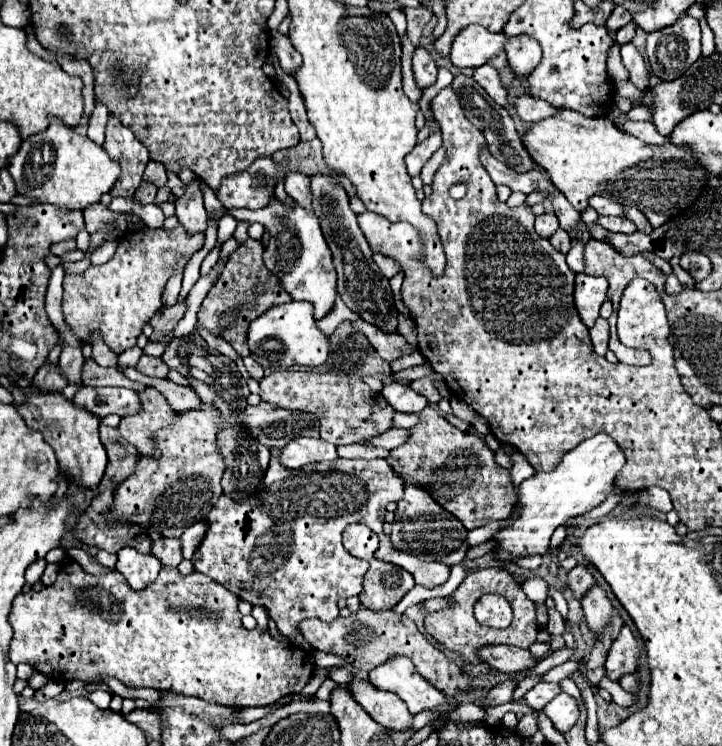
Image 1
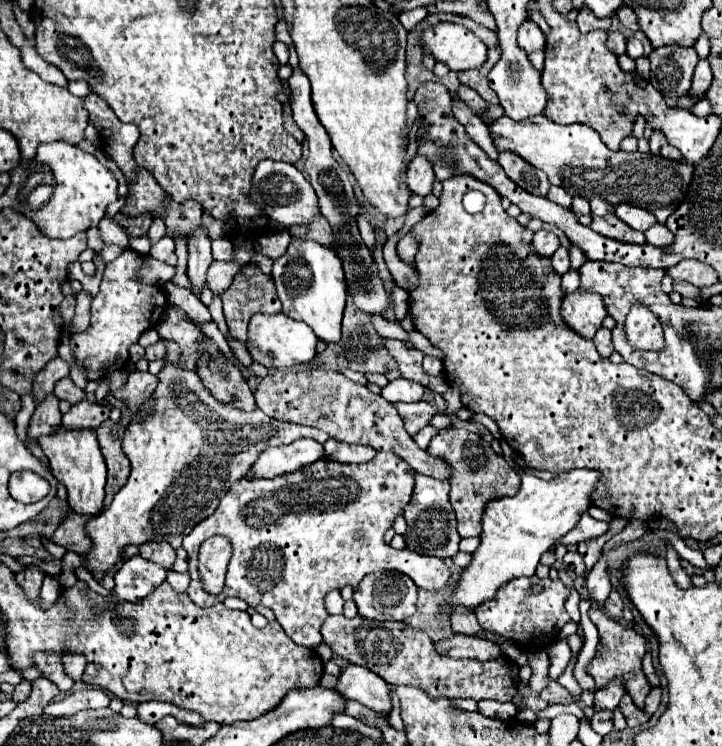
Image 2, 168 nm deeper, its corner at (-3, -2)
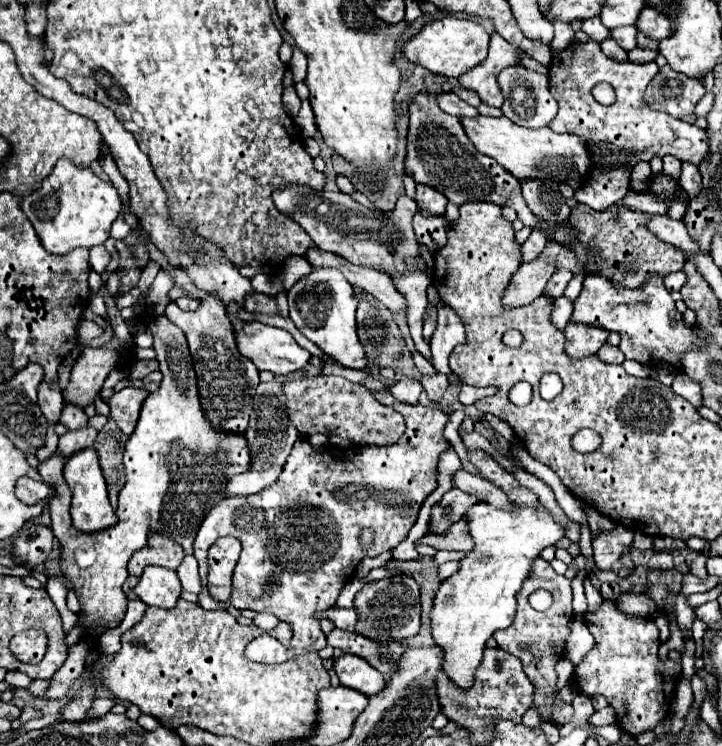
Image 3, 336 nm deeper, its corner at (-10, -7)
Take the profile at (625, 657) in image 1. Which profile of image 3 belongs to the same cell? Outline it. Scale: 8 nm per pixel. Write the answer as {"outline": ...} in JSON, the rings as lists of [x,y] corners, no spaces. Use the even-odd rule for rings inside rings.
{"outline":[[[608,705],[608,707],[602,709],[602,711],[594,711],[594,715],[592,715],[588,721],[590,721],[590,725],[594,725],[594,727],[602,727],[602,725],[614,723],[614,711],[612,711],[612,707]]]}

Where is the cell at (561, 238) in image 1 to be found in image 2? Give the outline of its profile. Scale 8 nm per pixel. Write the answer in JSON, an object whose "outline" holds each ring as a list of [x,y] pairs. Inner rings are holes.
{"outline":[[[559,246],[559,248],[555,250],[555,254],[551,256],[551,264],[553,264],[553,270],[557,270],[559,274],[565,274],[565,270],[571,268],[571,266],[569,266],[569,252],[567,252],[567,248]]]}

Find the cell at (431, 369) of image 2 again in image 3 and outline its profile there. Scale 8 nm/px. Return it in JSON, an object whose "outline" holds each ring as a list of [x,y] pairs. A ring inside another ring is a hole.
{"outline":[[[438,301],[438,327],[432,335],[430,347],[432,347],[432,365],[438,373],[450,375],[448,367],[448,355],[452,349],[462,343],[466,343],[466,333],[464,333],[464,321],[458,317],[458,313],[448,307],[446,303]]]}

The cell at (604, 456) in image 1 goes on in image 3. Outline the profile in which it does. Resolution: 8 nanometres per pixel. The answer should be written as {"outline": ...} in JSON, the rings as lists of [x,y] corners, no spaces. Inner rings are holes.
{"outline":[[[476,503],[464,513],[464,519],[468,523],[468,533],[474,539],[474,549],[460,561],[460,569],[442,581],[434,597],[430,621],[432,639],[444,651],[442,669],[446,677],[456,687],[470,689],[486,641],[494,631],[506,629],[514,621],[516,593],[528,577],[532,561],[544,547],[562,539],[564,529],[542,505],[500,511],[496,507],[486,507],[486,503]]]}

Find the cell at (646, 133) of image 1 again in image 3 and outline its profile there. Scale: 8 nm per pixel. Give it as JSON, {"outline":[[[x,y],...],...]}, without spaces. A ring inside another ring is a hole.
{"outline":[[[682,163],[682,177],[680,177],[680,187],[688,193],[688,197],[694,197],[700,193],[702,189],[702,179],[700,179],[700,171],[698,167],[690,165],[690,163]]]}

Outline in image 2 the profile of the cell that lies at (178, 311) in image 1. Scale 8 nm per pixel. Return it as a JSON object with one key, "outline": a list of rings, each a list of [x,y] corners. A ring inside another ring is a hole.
{"outline":[[[161,338],[157,344],[151,344],[151,346],[145,350],[145,358],[147,358],[147,360],[163,358],[163,356],[165,356],[165,350],[167,350],[167,342],[169,342],[169,340]]]}

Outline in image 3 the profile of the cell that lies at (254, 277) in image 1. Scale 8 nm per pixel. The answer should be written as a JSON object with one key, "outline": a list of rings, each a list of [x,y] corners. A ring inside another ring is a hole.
{"outline":[[[254,293],[246,299],[246,305],[244,305],[246,311],[252,311],[252,313],[264,313],[264,315],[278,315],[278,307],[276,307],[276,301],[268,295],[260,295],[260,293]]]}

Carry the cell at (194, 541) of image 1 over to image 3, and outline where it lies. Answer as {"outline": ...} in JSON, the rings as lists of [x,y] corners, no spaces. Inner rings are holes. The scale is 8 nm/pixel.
{"outline":[[[186,555],[184,561],[180,563],[180,567],[176,569],[176,573],[178,573],[182,587],[186,591],[192,591],[192,593],[202,591],[202,581],[200,581],[200,575],[198,575],[198,563],[196,563],[194,555]]]}

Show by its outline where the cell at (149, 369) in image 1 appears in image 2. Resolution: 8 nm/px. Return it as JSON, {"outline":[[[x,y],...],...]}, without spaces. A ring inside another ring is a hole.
{"outline":[[[135,370],[129,374],[129,380],[125,384],[125,398],[129,398],[129,402],[141,402],[145,394],[153,394],[157,384],[159,384],[159,378],[149,370],[147,372]]]}

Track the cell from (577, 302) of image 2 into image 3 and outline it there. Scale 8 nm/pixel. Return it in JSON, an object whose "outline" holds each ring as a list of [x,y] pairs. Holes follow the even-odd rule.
{"outline":[[[570,323],[564,335],[566,335],[566,353],[572,359],[596,355],[598,349],[608,339],[608,331],[600,331],[598,327],[576,327],[576,323]]]}

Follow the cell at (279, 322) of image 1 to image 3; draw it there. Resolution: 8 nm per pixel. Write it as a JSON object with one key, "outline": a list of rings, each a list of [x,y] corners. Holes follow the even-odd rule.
{"outline":[[[250,321],[250,323],[242,323],[240,329],[232,329],[232,333],[234,333],[240,355],[250,359],[258,367],[258,371],[272,371],[274,375],[288,375],[288,373],[302,369],[310,359],[310,353],[302,349],[294,341],[294,337],[284,329],[276,329],[270,325],[262,325],[258,321]]]}

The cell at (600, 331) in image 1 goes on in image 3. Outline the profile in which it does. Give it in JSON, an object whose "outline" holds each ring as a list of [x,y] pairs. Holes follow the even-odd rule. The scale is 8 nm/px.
{"outline":[[[602,345],[600,347],[600,351],[596,353],[598,357],[600,357],[600,361],[604,361],[604,363],[616,363],[616,365],[620,365],[622,361],[624,361],[624,355],[622,355],[622,351],[618,349],[618,347],[612,347],[612,345]]]}

